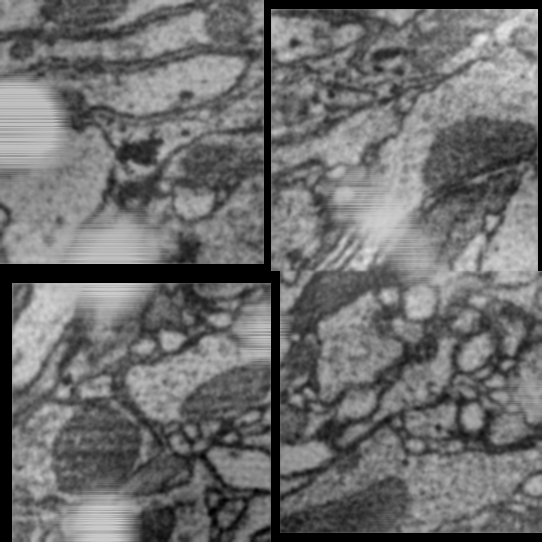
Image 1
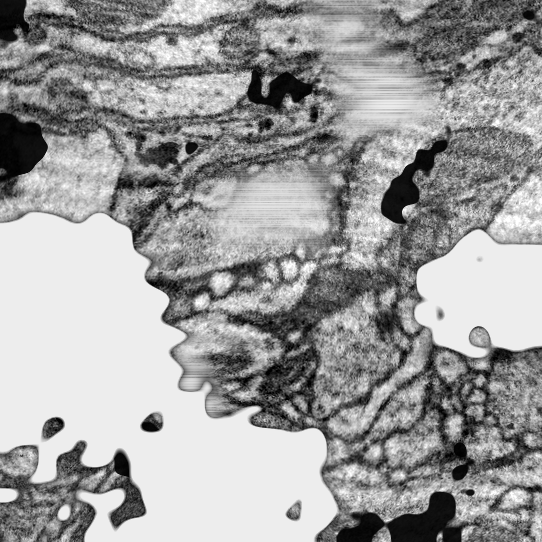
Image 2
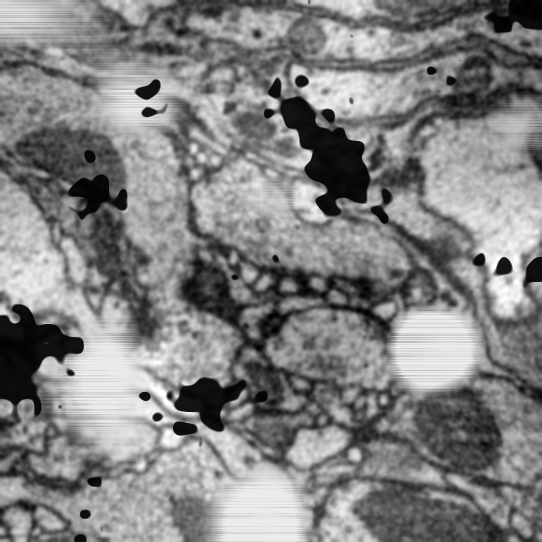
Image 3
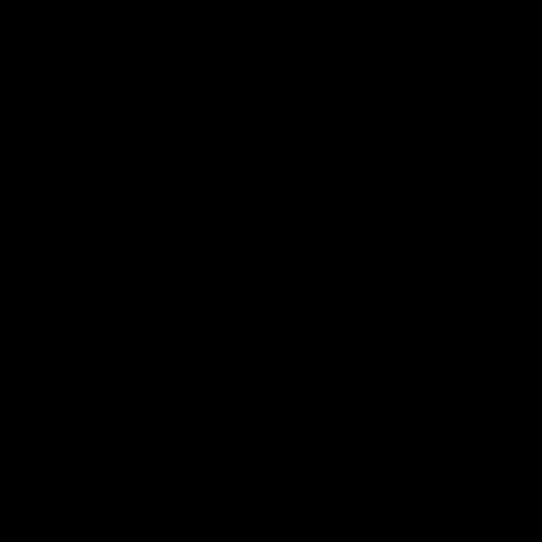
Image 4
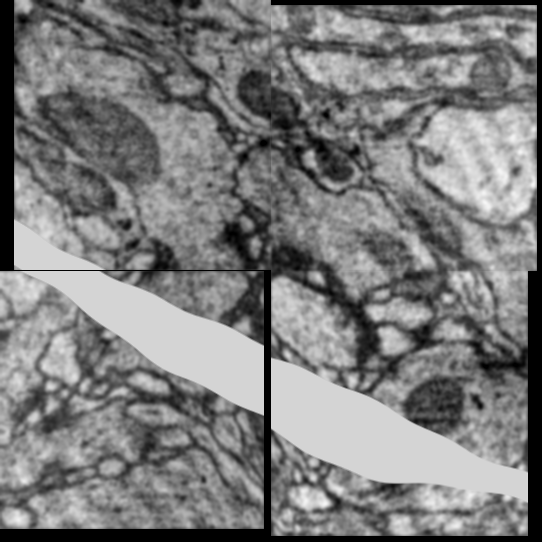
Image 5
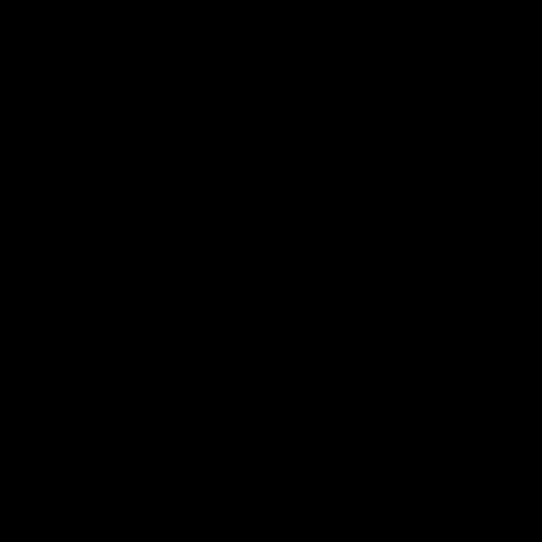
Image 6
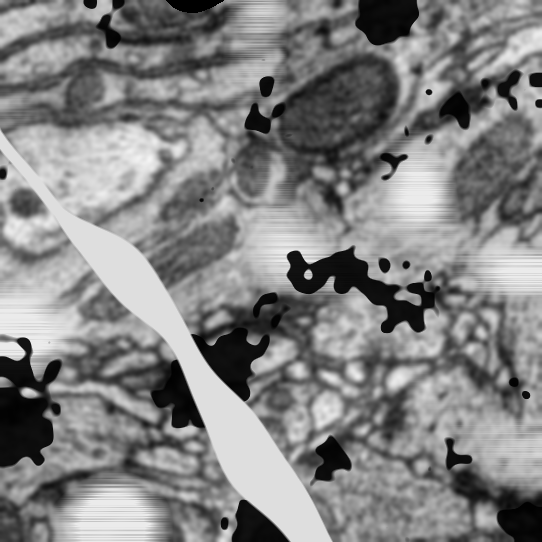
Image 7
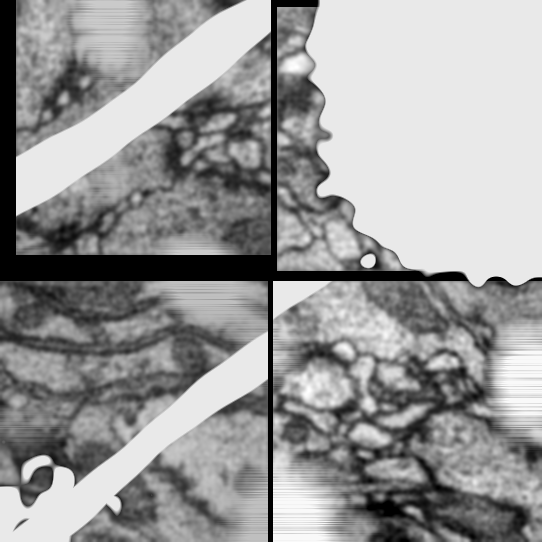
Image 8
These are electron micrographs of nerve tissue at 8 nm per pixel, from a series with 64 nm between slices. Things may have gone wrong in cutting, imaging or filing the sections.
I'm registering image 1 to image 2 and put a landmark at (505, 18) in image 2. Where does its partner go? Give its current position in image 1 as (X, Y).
(485, 22)

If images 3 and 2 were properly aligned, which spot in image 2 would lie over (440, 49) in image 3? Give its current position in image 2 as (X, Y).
(98, 60)

